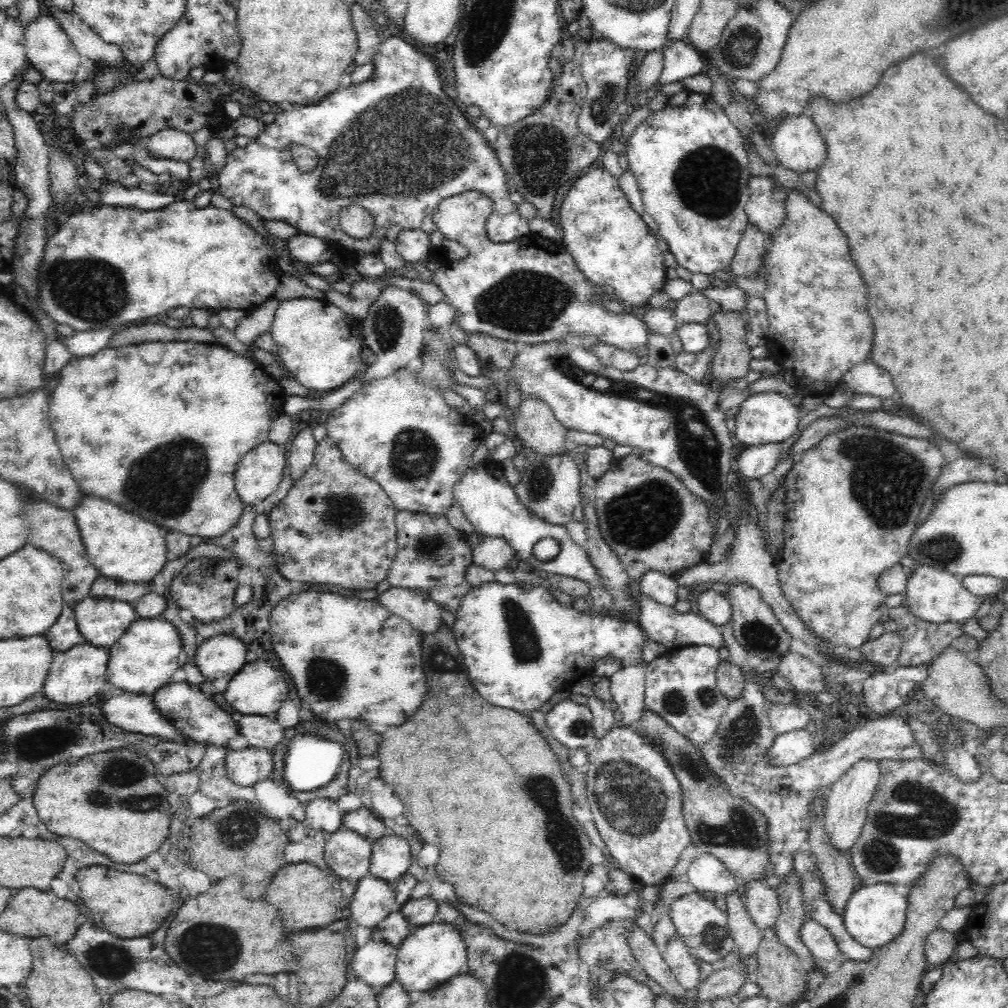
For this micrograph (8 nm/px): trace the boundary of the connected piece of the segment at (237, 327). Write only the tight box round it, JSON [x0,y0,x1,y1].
[233,295,279,345]

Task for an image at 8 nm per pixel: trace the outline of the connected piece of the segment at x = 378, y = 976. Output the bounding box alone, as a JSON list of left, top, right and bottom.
[349,940,397,986]

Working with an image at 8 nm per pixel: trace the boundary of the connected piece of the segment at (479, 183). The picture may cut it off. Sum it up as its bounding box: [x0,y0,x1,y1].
[215,29,530,266]

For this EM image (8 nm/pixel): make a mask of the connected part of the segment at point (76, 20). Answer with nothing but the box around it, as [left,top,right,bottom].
[44,2,123,86]

